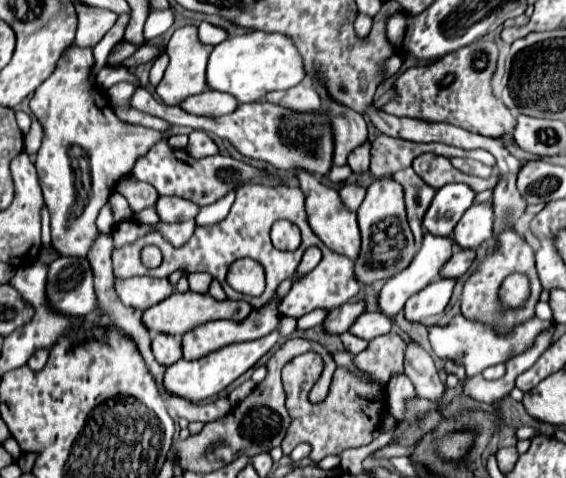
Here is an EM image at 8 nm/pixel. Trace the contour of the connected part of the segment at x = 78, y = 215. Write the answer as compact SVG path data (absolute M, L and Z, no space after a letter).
M72 44L58 60L54 72L36 88L30 98L30 110L44 130L42 146L36 158L36 170L44 192L44 202L52 218L52 244L60 256L88 256L98 240L96 216L106 204L116 182L130 174L134 160L144 156L162 136L187 134L192 128L172 126L168 132L156 132L144 126L122 122L116 116L107 95L96 86L92 48Z

